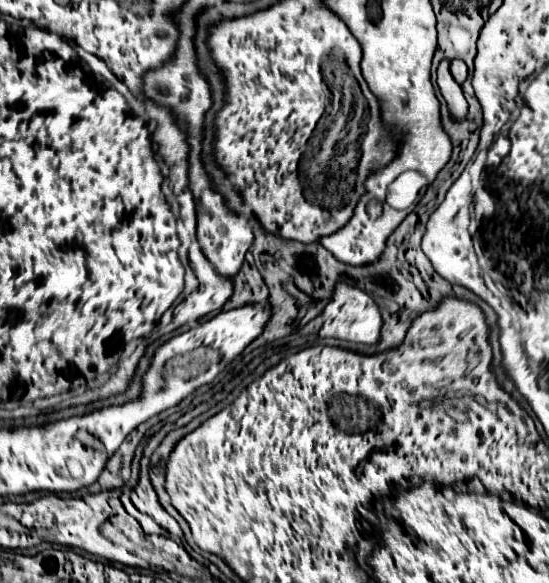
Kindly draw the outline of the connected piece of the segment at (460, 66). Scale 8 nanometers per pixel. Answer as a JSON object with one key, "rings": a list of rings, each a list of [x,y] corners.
{"rings":[[[451,60],[451,74],[457,84],[463,84],[467,78],[467,64],[463,60]]]}

